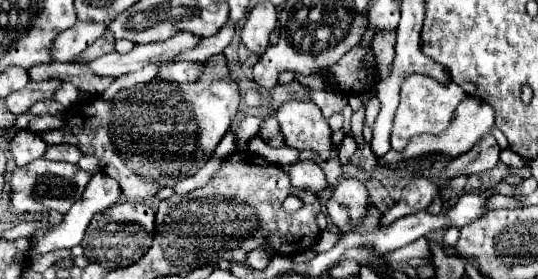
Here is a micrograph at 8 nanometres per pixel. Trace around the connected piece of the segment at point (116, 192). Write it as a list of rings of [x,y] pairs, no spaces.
[[[97,171],[97,173],[91,177],[89,185],[87,185],[87,189],[85,189],[85,193],[83,193],[83,197],[63,215],[63,221],[61,221],[57,227],[49,229],[45,235],[31,237],[31,239],[29,239],[29,249],[35,251],[35,253],[49,253],[49,251],[57,251],[57,249],[73,249],[73,247],[77,247],[77,245],[81,243],[83,233],[85,233],[89,221],[93,219],[93,215],[99,213],[99,211],[103,211],[103,209],[109,209],[111,205],[115,205],[117,201],[121,201],[121,197],[123,197],[123,193],[121,193],[119,183],[117,183],[113,177],[109,177],[107,173]]]

